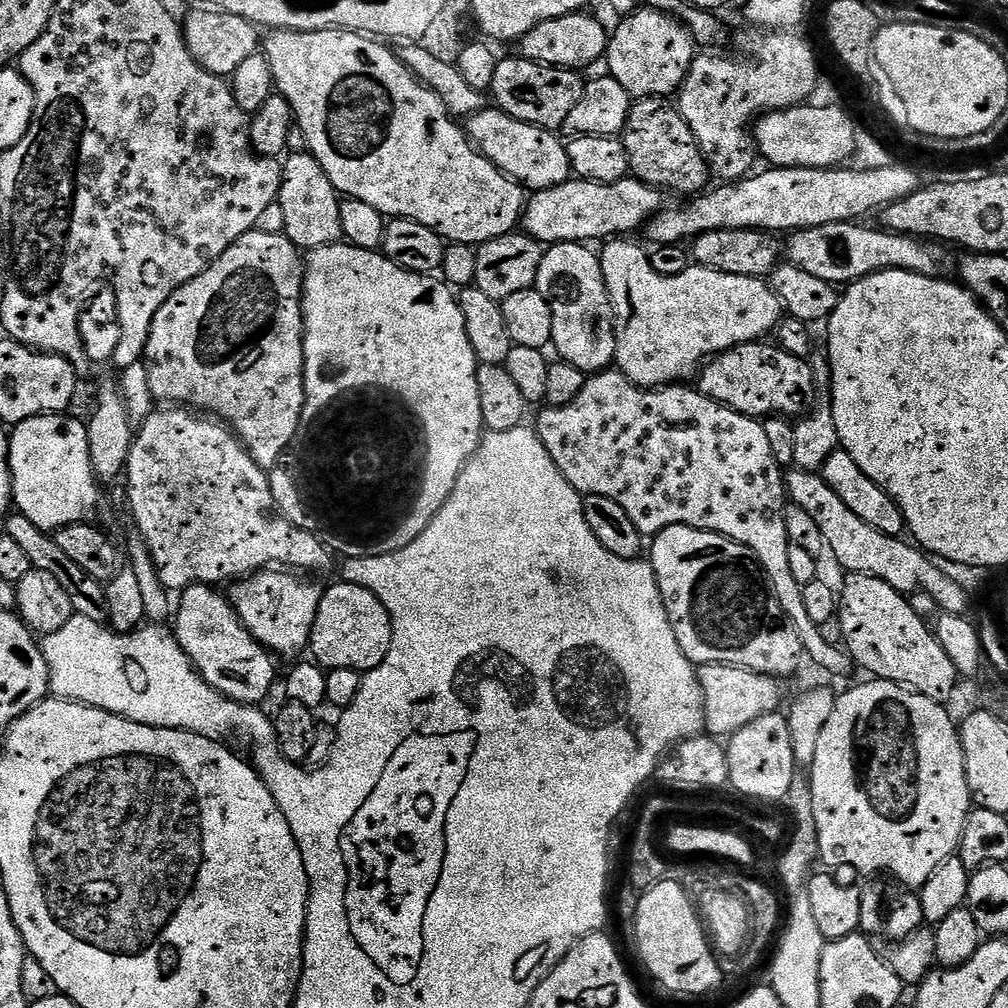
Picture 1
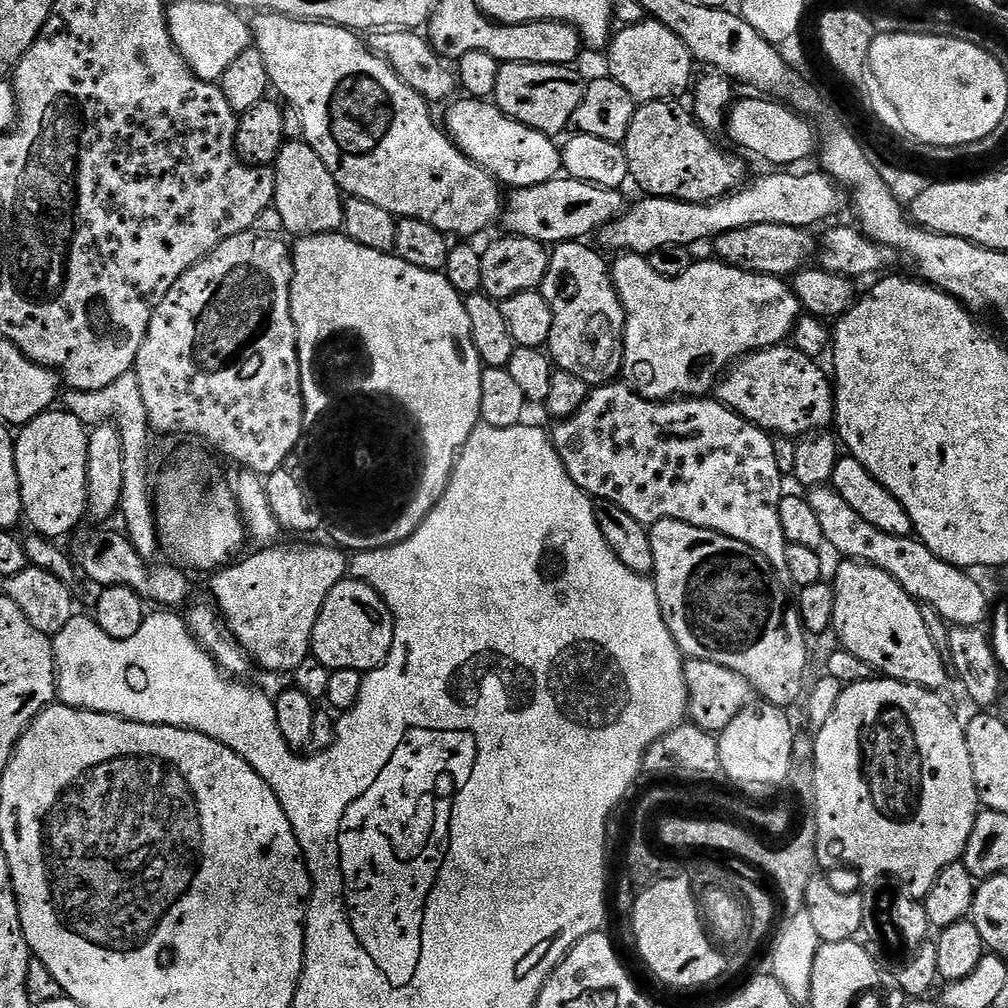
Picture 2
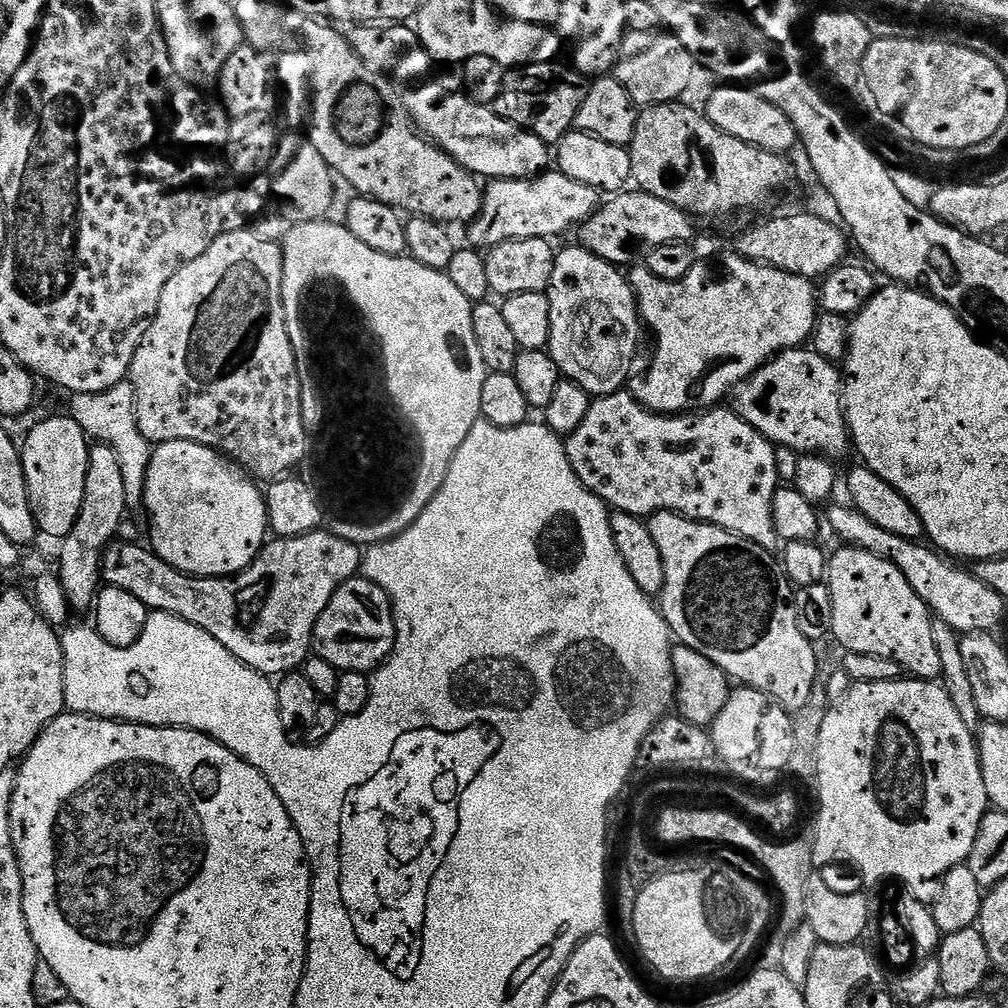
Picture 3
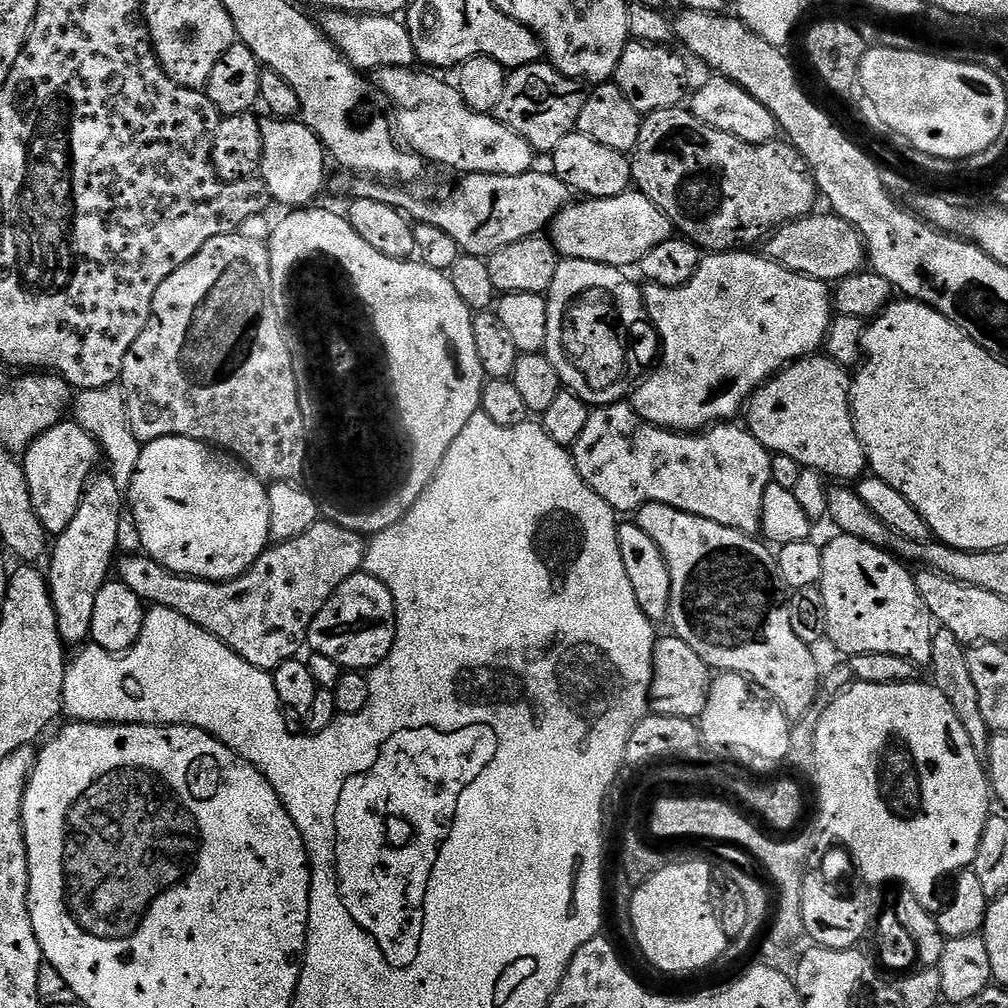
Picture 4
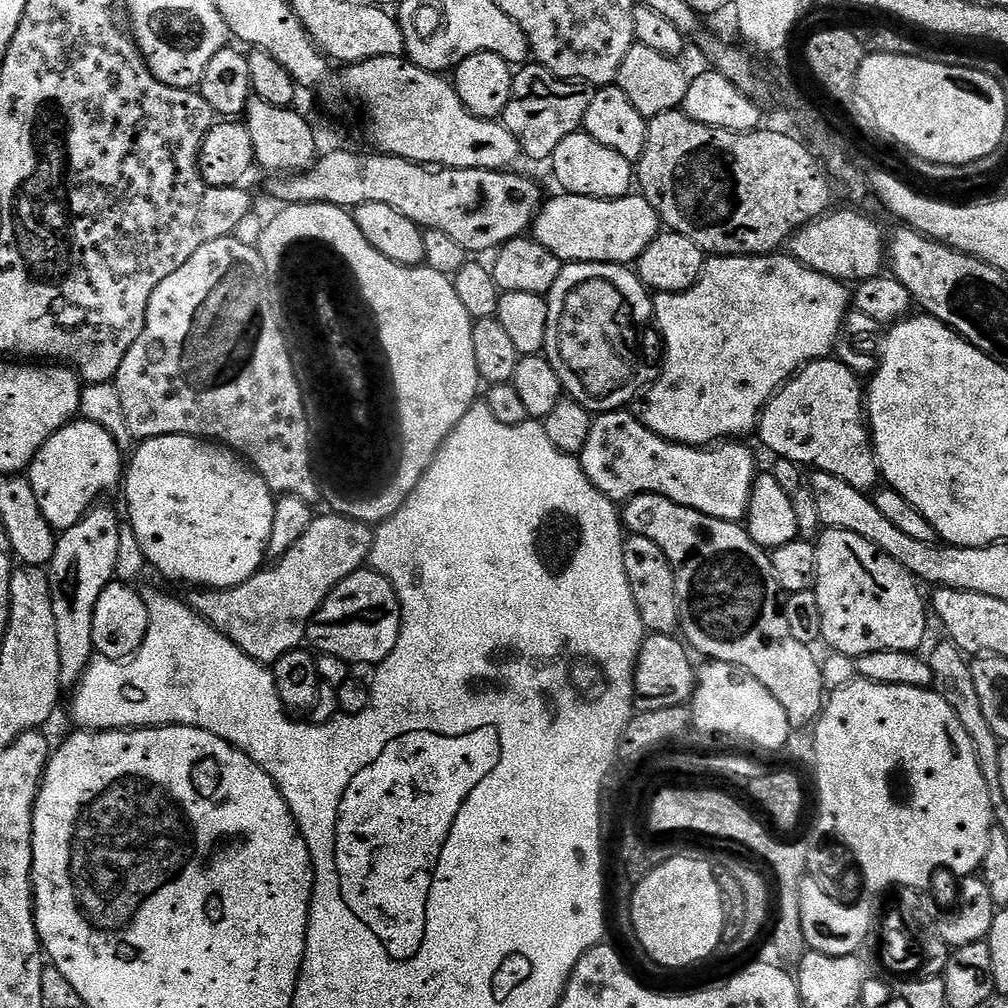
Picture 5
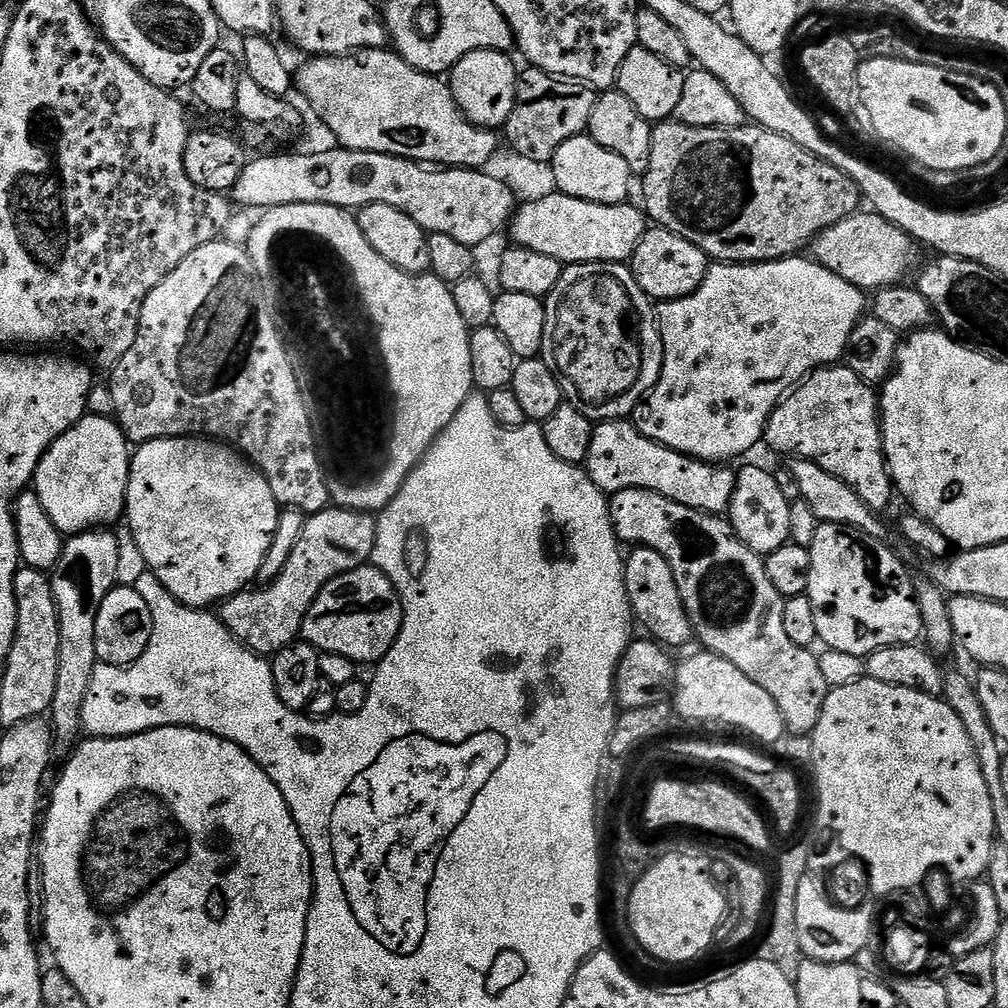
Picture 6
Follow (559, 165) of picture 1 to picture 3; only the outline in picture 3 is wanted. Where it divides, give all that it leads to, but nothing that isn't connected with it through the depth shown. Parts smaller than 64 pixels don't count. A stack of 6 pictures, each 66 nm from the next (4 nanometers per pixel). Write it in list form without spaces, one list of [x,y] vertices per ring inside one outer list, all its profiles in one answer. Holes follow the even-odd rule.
[[[421,83],[412,93],[407,93],[406,103],[413,124],[431,143],[442,149],[454,162],[458,162],[467,172],[477,178],[491,178],[492,180],[530,180],[545,171],[550,164],[550,148],[542,138],[527,132],[510,123],[496,112],[495,107],[480,104],[467,94],[459,96],[456,92],[444,92],[436,84]]]

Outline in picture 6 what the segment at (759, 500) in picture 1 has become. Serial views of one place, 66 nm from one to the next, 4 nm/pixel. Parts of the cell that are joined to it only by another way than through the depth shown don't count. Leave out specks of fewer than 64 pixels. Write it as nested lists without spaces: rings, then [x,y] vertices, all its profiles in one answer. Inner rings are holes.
[[[631,419],[601,420],[593,427],[590,438],[590,454],[586,461],[588,477],[606,494],[622,490],[650,490],[690,506],[713,514],[724,514],[732,500],[736,485],[736,472],[720,462],[699,460],[670,450],[642,434]]]

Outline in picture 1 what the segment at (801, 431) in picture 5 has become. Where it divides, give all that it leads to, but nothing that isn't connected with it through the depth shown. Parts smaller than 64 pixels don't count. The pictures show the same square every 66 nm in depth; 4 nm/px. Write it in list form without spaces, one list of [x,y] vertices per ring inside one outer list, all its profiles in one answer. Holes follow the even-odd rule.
[[[757,342],[755,344],[740,344],[736,348],[731,348],[730,350],[726,350],[725,352],[720,352],[717,356],[712,357],[711,360],[707,361],[701,367],[698,373],[698,381],[700,380],[700,384],[698,383],[698,391],[703,394],[703,396],[708,396],[711,400],[717,400],[719,404],[724,404],[728,408],[732,408],[736,412],[741,412],[742,414],[746,414],[747,416],[755,416],[757,418],[769,418],[775,417],[779,414],[781,417],[789,417],[789,418],[800,418],[805,415],[809,411],[810,405],[808,403],[811,402],[812,399],[816,396],[816,376],[812,373],[812,368],[808,365],[809,361],[802,356],[795,356],[794,354],[790,354],[786,350],[782,350],[775,343],[768,344],[769,342]]]

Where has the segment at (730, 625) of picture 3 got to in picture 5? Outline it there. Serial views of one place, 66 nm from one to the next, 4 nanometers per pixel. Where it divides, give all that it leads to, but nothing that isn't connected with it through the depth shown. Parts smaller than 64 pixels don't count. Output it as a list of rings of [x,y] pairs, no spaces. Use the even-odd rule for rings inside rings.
[[[638,494],[623,501],[622,523],[631,535],[650,538],[666,554],[674,574],[683,639],[704,658],[733,664],[758,678],[778,698],[793,729],[815,725],[826,703],[821,661],[809,645],[790,634],[772,557],[750,538],[747,527],[710,518],[658,494]]]

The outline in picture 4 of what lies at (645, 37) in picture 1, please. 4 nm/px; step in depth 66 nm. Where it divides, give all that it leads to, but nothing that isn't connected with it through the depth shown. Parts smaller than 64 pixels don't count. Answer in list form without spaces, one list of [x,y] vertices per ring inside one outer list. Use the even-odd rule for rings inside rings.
[[[630,42],[624,47],[622,58],[616,67],[614,82],[626,94],[630,106],[641,114],[657,112],[683,105],[688,88],[688,68],[673,49],[658,44]],[[688,88],[688,89],[687,89]],[[684,91],[685,96],[684,96]],[[684,100],[684,101],[683,101]]]

